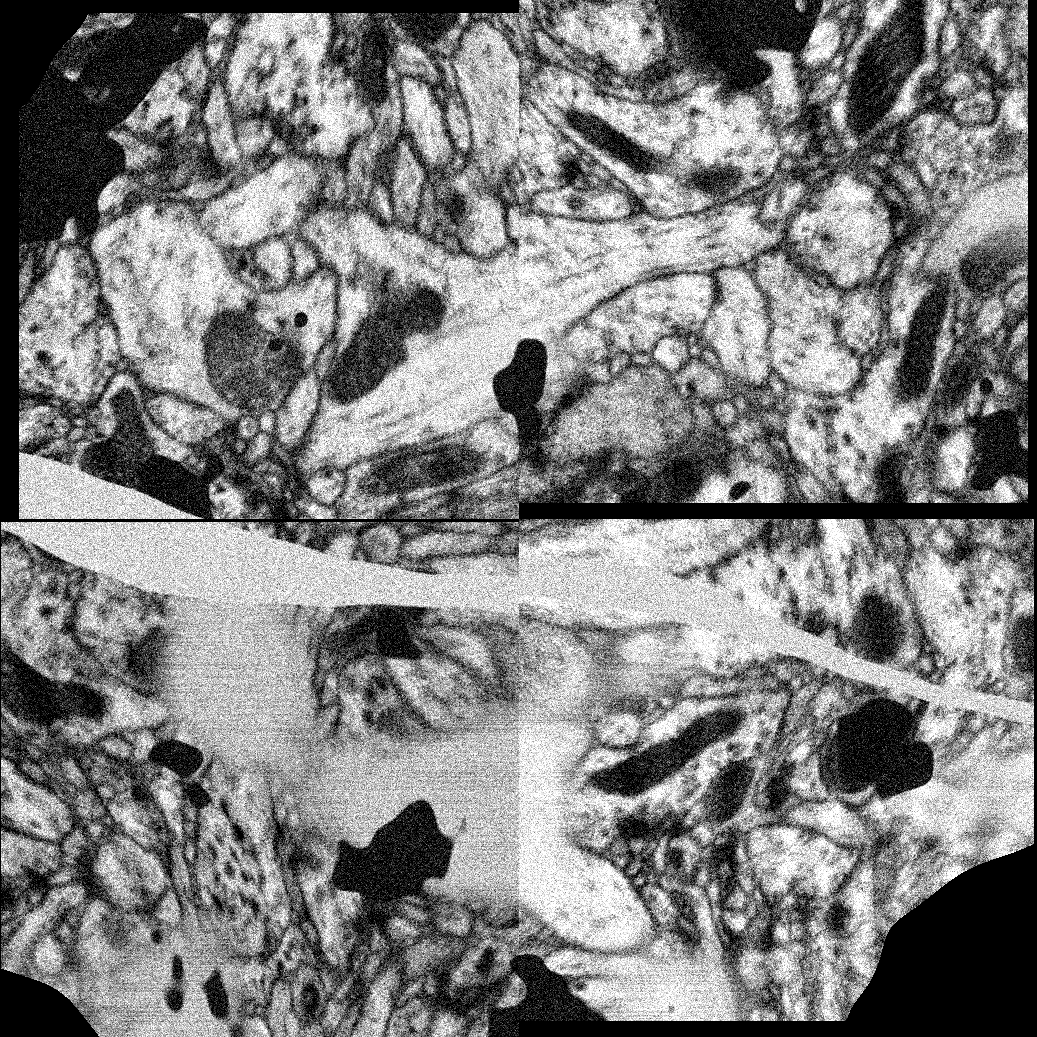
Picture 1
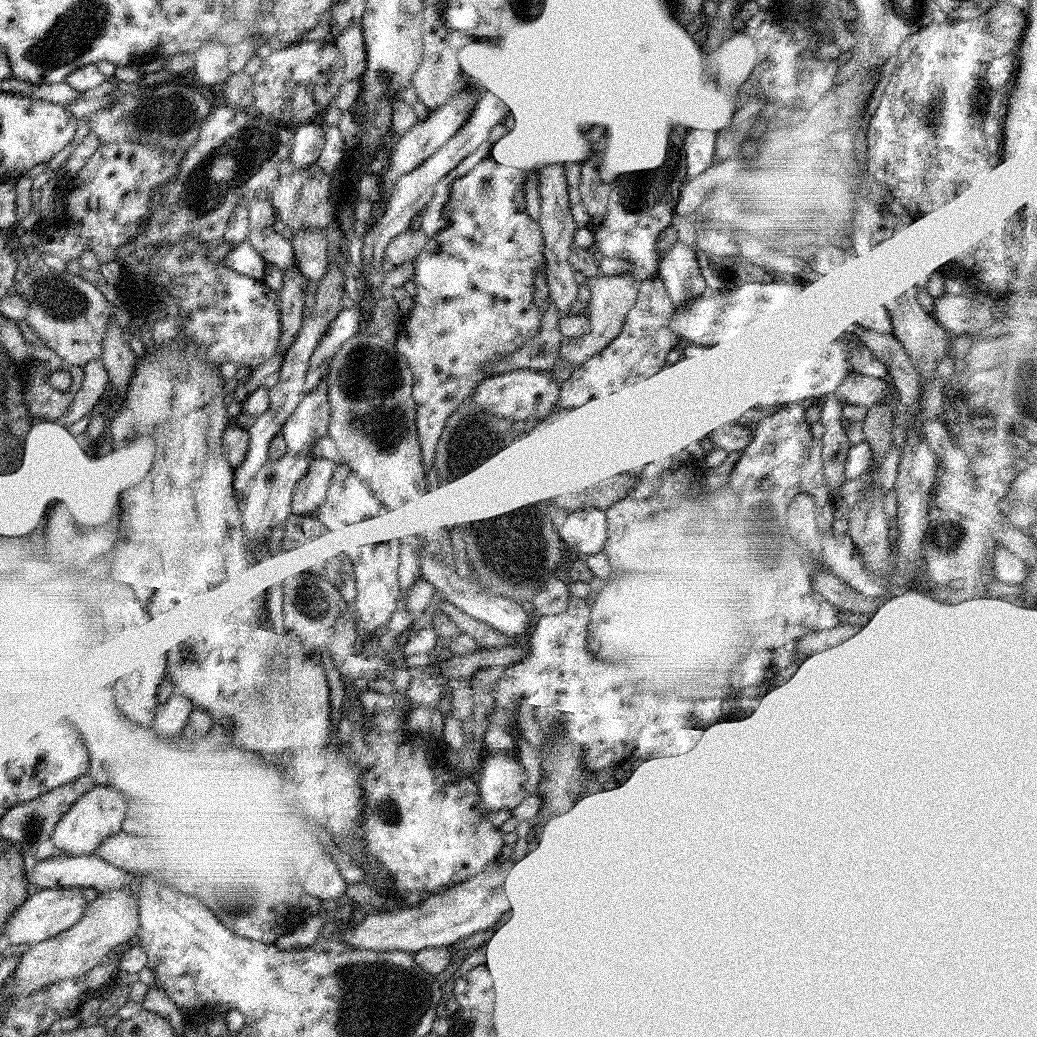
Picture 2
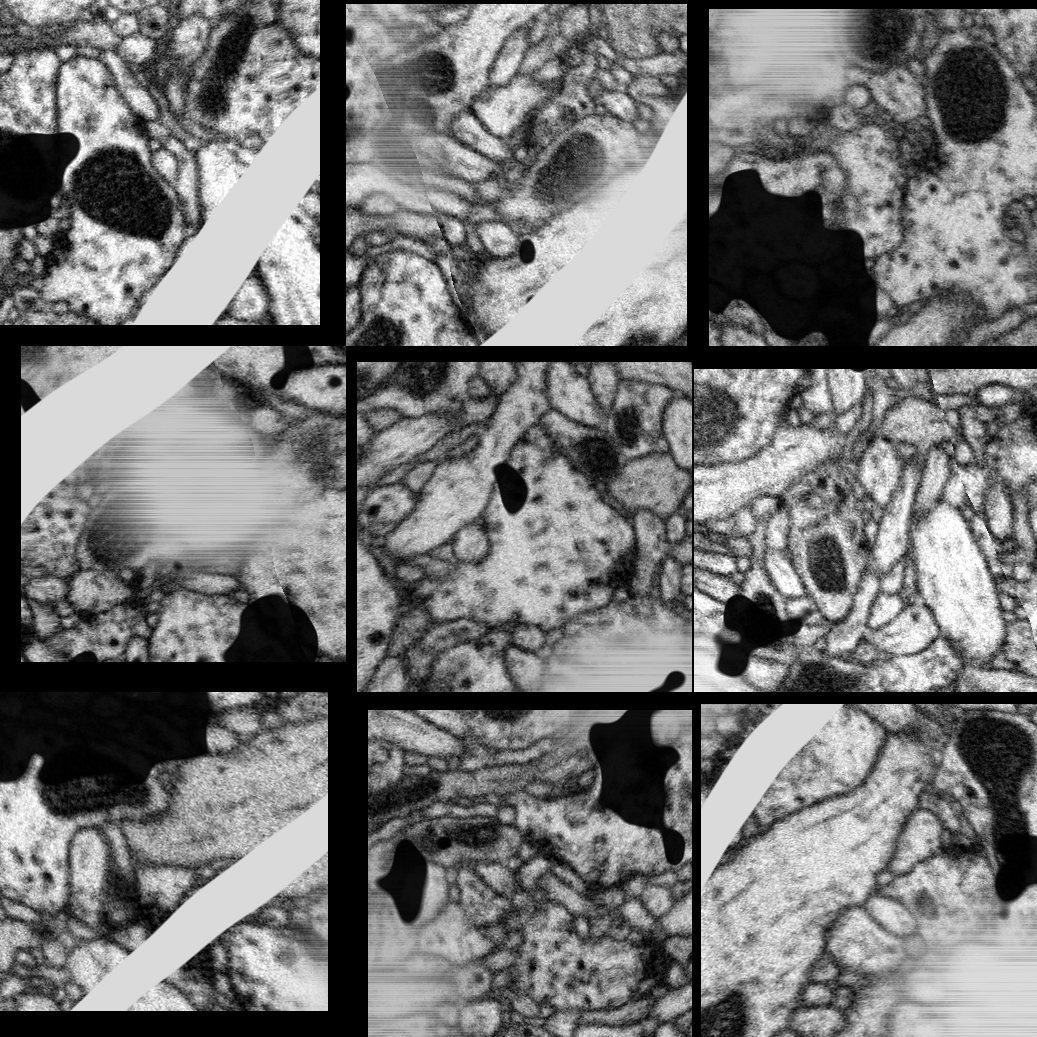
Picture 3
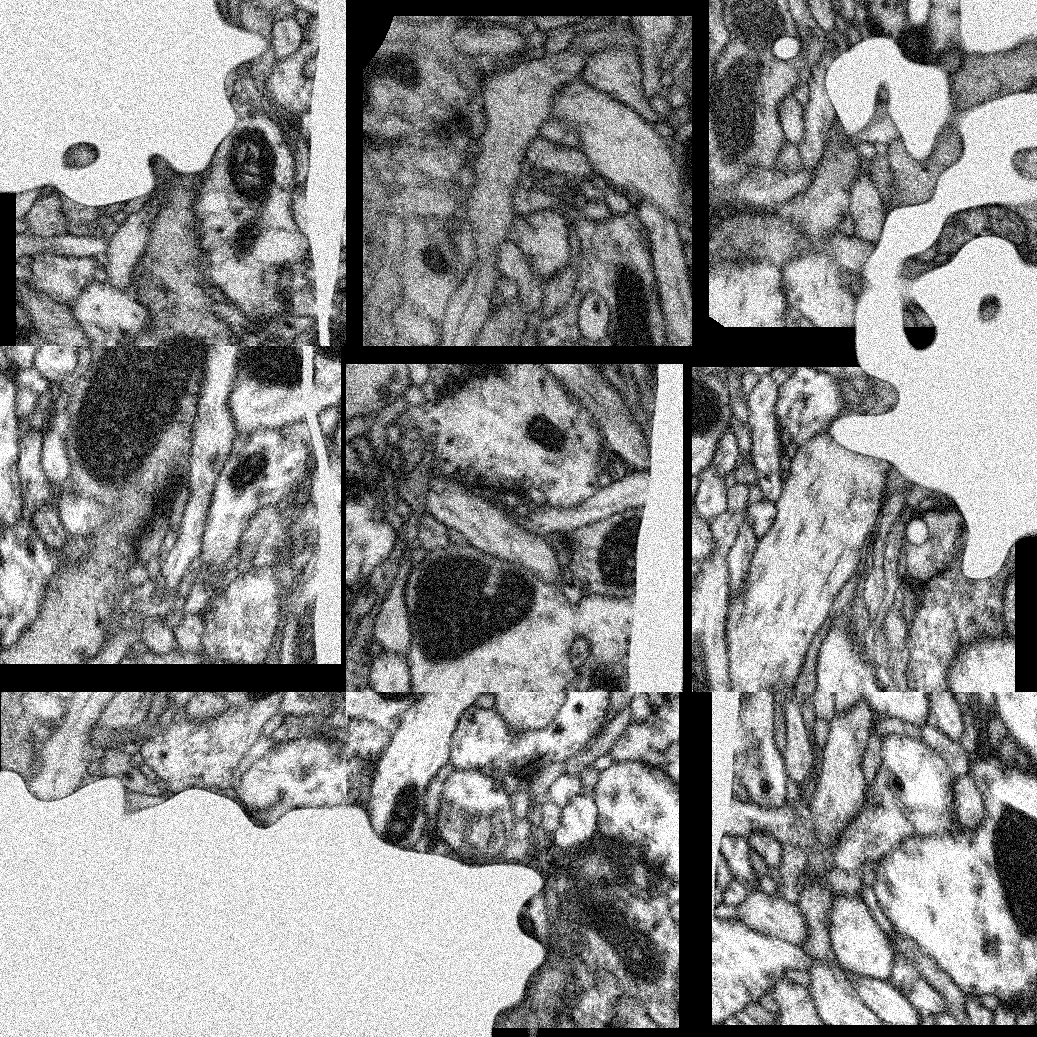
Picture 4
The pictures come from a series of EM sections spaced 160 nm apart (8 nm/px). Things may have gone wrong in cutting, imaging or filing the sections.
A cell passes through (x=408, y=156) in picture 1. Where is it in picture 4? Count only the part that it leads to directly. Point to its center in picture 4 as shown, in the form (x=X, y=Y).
(x=798, y=756)

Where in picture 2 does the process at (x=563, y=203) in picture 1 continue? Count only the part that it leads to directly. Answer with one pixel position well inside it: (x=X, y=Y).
(x=317, y=871)

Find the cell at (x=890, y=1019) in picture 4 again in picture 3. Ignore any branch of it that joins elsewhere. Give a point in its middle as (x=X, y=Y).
(x=1034, y=797)

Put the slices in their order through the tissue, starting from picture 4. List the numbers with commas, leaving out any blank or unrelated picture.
4, 2, 3, 1

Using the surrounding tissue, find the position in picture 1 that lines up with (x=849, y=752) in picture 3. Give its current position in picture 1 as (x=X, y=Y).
(x=653, y=294)

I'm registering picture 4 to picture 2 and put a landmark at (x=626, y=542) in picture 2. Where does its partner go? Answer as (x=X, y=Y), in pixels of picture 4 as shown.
(x=15, y=353)

